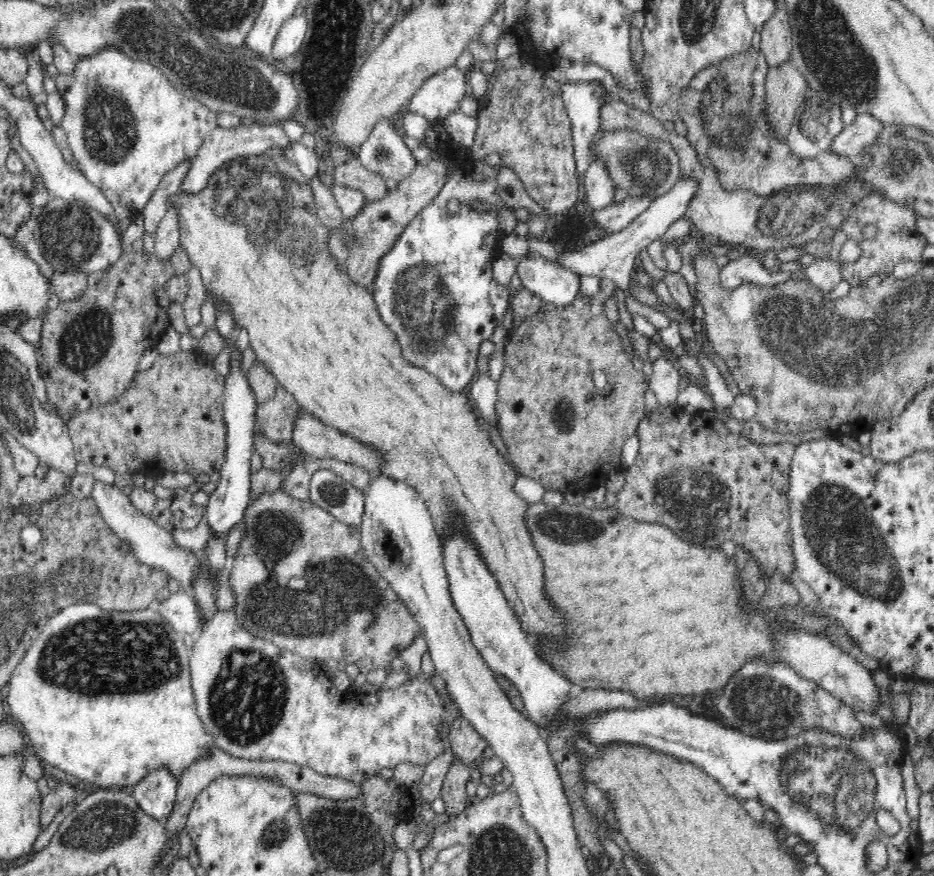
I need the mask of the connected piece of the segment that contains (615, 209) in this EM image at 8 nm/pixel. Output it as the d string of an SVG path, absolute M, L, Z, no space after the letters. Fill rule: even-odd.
M648 196L627 198L622 202L610 204L602 210L592 210L591 220L599 232L612 234L626 228L654 199Z

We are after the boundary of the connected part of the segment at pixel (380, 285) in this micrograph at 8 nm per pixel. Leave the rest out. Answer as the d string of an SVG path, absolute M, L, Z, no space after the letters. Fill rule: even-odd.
M424 132L420 139L409 142L411 146L427 148L428 156L432 156L428 161L431 164L444 164L444 186L436 198L414 216L395 246L380 259L379 274L368 290L376 301L384 324L396 334L401 348L404 348L404 356L436 376L445 387L455 392L467 392L477 371L480 345L490 340L494 329L502 325L515 289L501 285L492 272L493 262L500 253L504 253L504 238L507 235L500 234L498 214L502 208L509 207L500 199L500 184L496 183L495 178L484 180L484 175L476 176L476 166L480 167L481 160L468 156L468 147L456 143L450 136L432 140L428 132ZM472 201L486 201L494 207L490 212L478 212L471 208Z

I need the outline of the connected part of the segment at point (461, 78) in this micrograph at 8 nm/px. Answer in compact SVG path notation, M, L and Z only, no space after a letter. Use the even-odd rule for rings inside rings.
M455 66L442 69L424 80L407 107L428 120L444 119L448 112L459 110L460 100L469 95L467 76L468 70Z

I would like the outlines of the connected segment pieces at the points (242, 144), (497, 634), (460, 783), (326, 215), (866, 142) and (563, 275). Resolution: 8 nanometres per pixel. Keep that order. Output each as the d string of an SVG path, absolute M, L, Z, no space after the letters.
M253 121L253 124L249 126L242 126L240 123L236 128L218 125L214 129L206 136L204 143L201 144L199 151L193 158L179 188L181 194L196 194L196 192L204 190L208 186L208 178L220 166L230 163L230 160L234 160L234 158L264 154L272 146L283 149L293 143L286 136L281 123L257 123Z
M454 534L446 542L442 543L442 548L452 601L454 601L457 612L461 615L466 627L468 627L472 642L476 645L480 655L487 661L487 665L493 670L494 674L500 673L512 684L516 685L518 692L521 694L525 708L524 714L527 718L543 728L542 730L546 730L545 727L550 726L550 722L554 720L561 704L572 696L572 693L570 693L571 682L562 673L552 668L548 662L544 662L544 659L538 656L534 644L528 642L528 636L522 630L520 622L516 620L516 616L514 616L514 612L510 608L511 604L505 599L496 577L485 566L485 562L477 554L477 549L473 546L473 543L469 542L469 539L462 534Z
M454 756L454 762L445 776L441 792L446 814L450 820L456 819L467 808L466 782L469 780L469 776L469 764Z
M317 174L311 178L308 185L315 198L316 215L319 217L319 220L328 230L332 230L334 226L340 226L343 212L340 210L331 189L320 180L320 176Z
M857 113L855 120L842 128L842 132L833 141L832 151L838 155L860 156L864 148L873 144L874 140L880 136L884 126L868 113Z
M530 252L518 259L516 287L526 287L541 300L554 305L568 305L579 294L581 275Z

